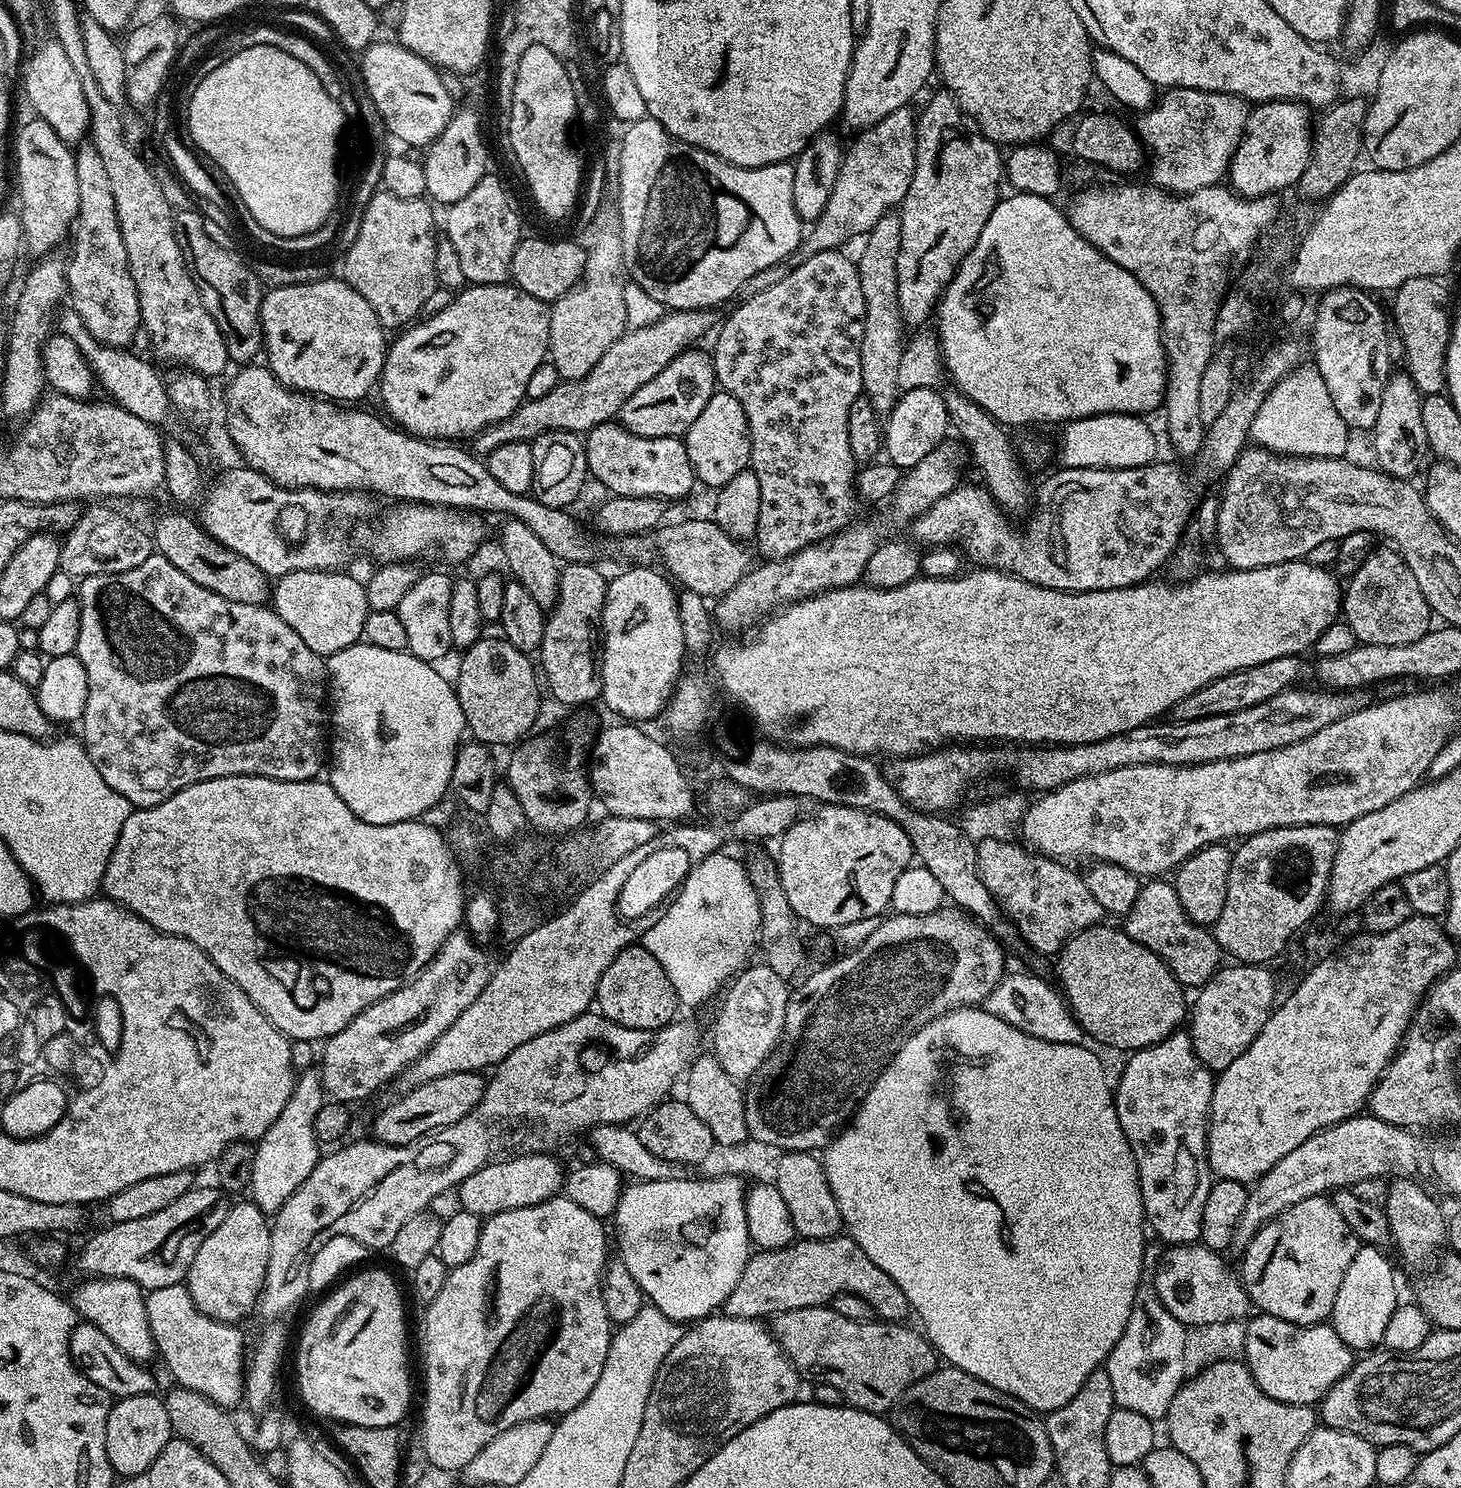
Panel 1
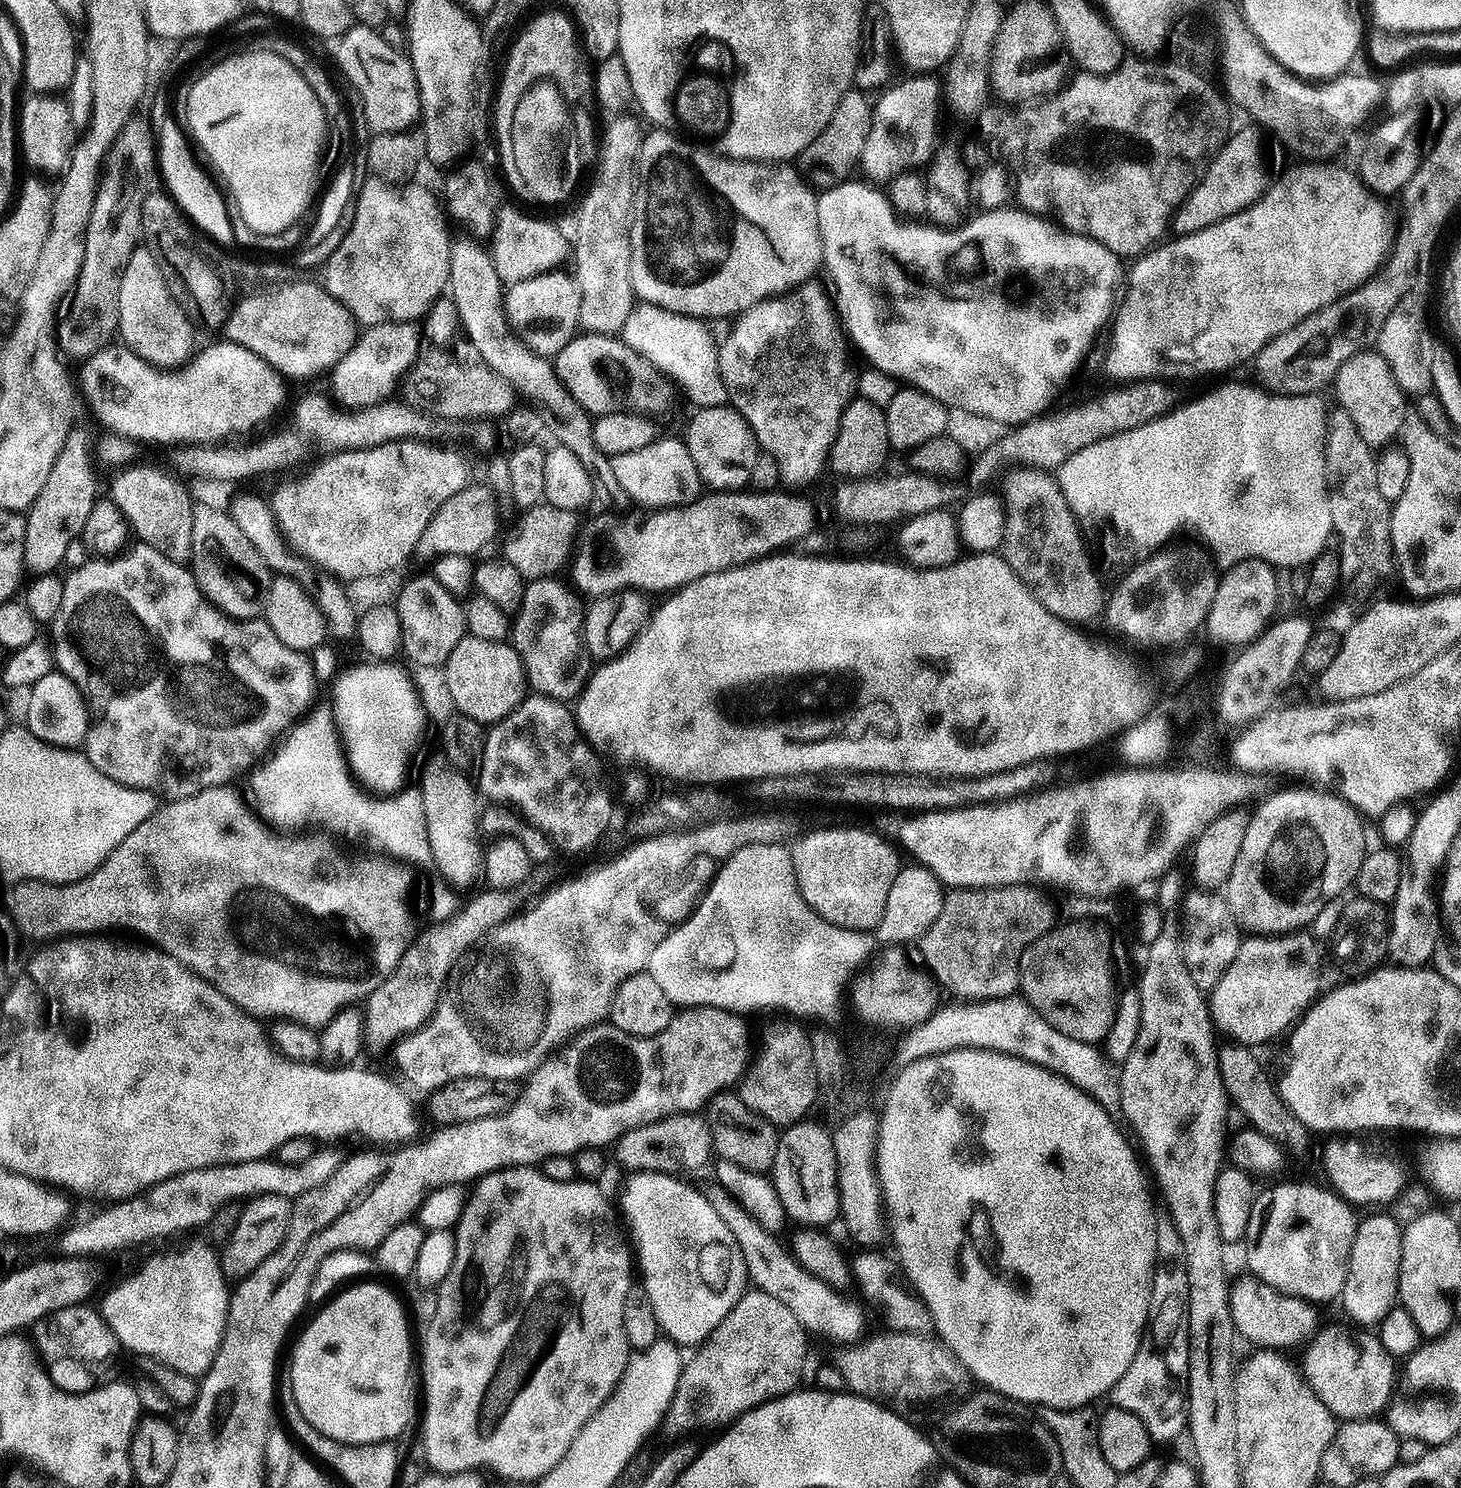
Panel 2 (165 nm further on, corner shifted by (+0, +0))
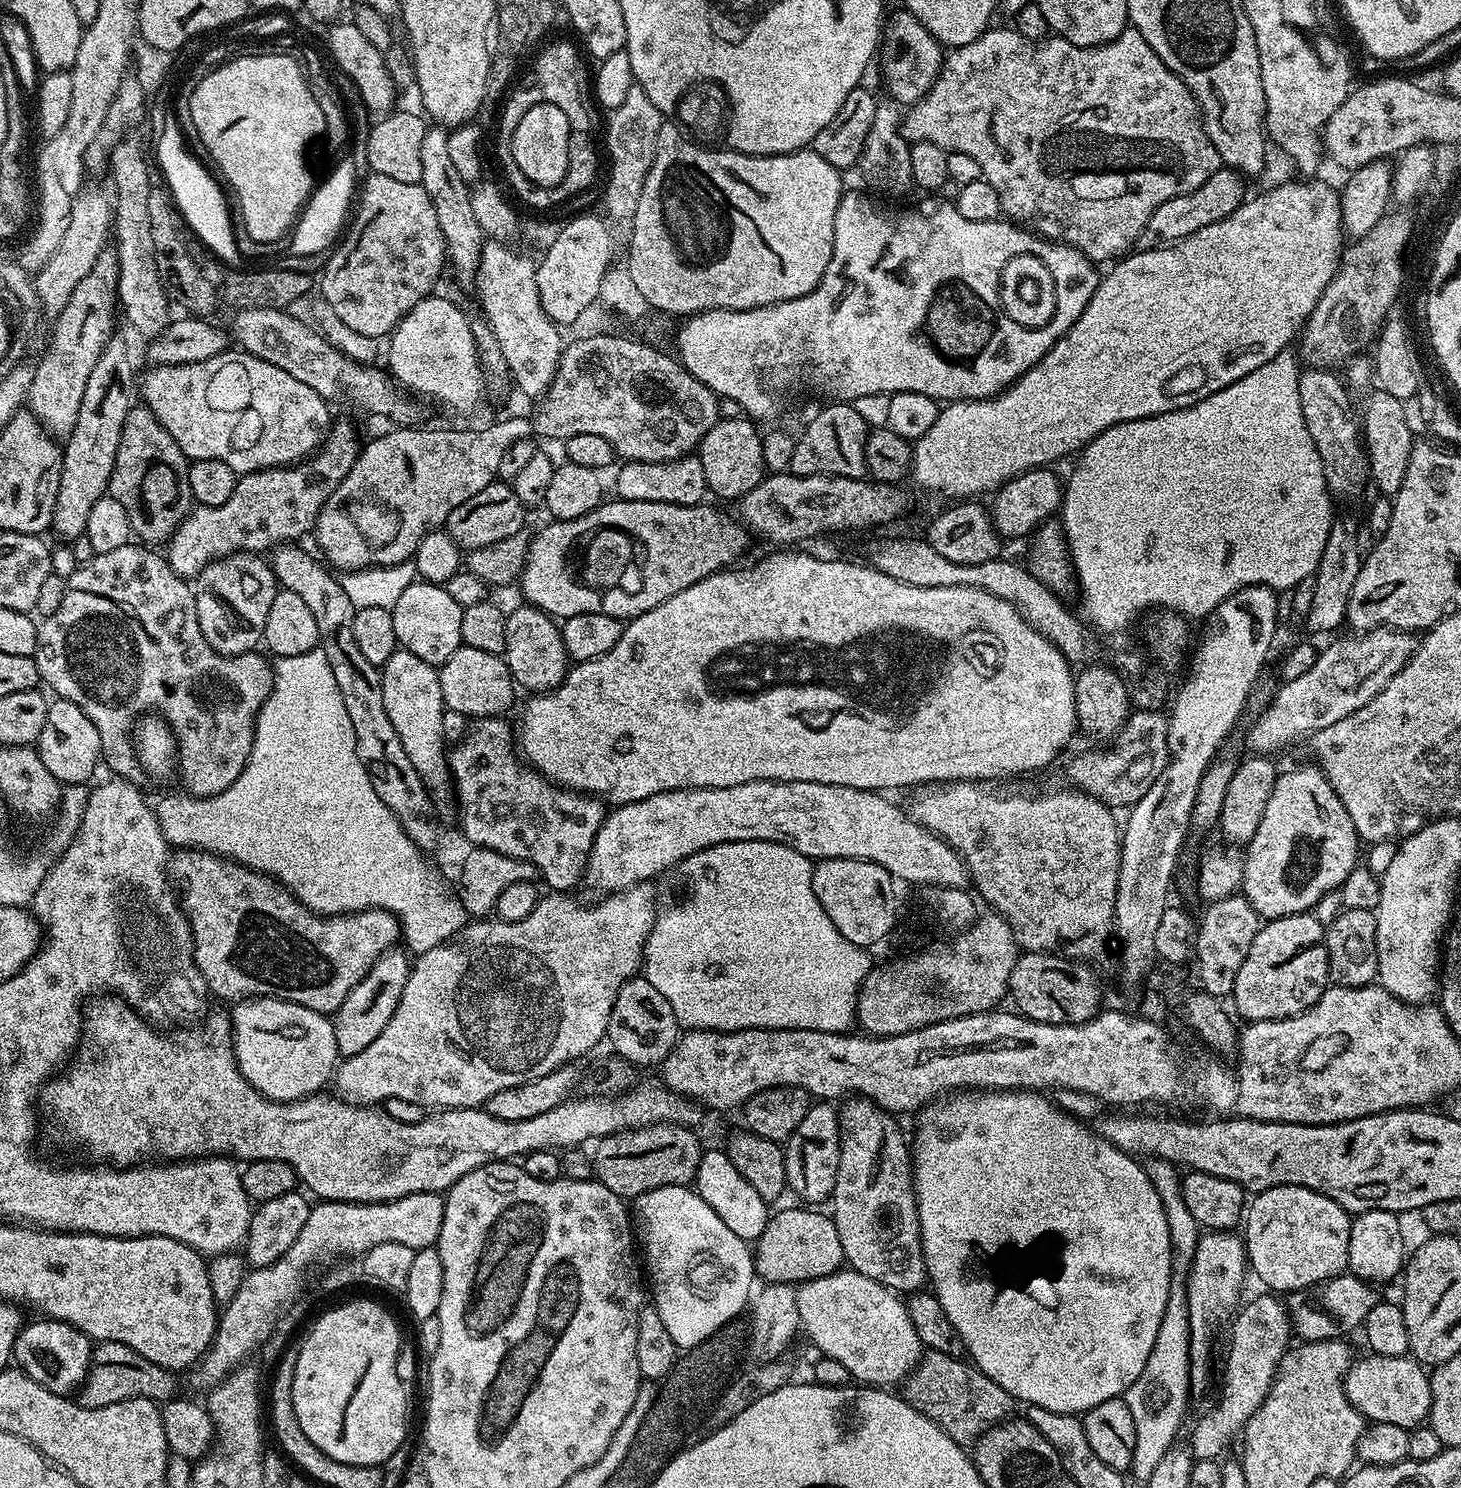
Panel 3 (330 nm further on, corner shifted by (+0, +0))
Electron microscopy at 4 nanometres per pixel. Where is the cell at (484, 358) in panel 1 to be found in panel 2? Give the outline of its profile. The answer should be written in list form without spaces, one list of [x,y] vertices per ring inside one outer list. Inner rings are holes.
[[[564,270],[542,273],[541,276],[507,285],[502,307],[508,327],[517,339],[545,357],[555,357],[580,328],[580,291],[575,279],[569,273],[567,276]]]

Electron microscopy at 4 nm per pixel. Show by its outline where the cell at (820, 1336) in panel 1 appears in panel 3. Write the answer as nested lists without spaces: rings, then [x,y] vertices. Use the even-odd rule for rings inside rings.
[[[925,1351],[916,1367],[903,1381],[902,1399],[914,1410],[933,1420],[941,1430],[961,1446],[971,1445],[986,1430],[1013,1415],[1014,1397],[998,1382],[973,1366],[967,1359],[945,1352]]]

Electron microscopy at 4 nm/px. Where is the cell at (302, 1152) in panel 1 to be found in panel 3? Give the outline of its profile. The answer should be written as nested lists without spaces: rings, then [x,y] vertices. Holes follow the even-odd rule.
[[[388,949],[375,960],[366,977],[354,986],[354,990],[347,995],[342,1006],[334,1014],[335,1042],[343,1057],[353,1056],[364,1050],[370,1042],[378,1038],[378,1034],[393,1017],[411,972],[407,953],[403,949],[401,951],[398,949]]]

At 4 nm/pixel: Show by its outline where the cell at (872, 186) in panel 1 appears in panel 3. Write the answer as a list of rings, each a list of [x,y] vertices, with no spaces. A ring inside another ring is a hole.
[[[1129,26],[1122,34],[1118,34],[1118,38],[1110,42],[1093,48],[1083,48],[1074,46],[1074,42],[1055,34],[1033,42],[1015,27],[996,27],[989,27],[988,31],[982,33],[974,42],[951,49],[945,55],[944,64],[938,69],[938,75],[933,79],[928,93],[903,113],[902,131],[909,142],[929,140],[942,146],[947,153],[961,152],[974,158],[981,167],[983,179],[988,180],[994,190],[998,190],[1001,213],[1009,221],[1031,230],[1049,242],[1063,242],[1069,248],[1076,248],[1093,262],[1112,262],[1123,257],[1125,252],[1139,241],[1150,214],[1154,214],[1154,210],[1158,210],[1162,202],[1170,202],[1170,198],[1178,198],[1182,194],[1198,190],[1198,186],[1202,186],[1202,182],[1206,182],[1210,174],[1221,168],[1218,150],[1214,150],[1208,131],[1204,128],[1199,102],[1193,98],[1192,91],[1185,86],[1182,78],[1173,74],[1166,62],[1162,62],[1162,58],[1158,58],[1158,54],[1150,50],[1146,38],[1142,38],[1136,28]]]

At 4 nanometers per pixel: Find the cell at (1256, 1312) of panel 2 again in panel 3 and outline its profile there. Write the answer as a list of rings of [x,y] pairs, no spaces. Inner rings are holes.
[[[1345,1274],[1330,1278],[1323,1284],[1318,1284],[1310,1288],[1305,1288],[1299,1292],[1290,1292],[1286,1296],[1286,1307],[1288,1310],[1288,1321],[1292,1324],[1292,1331],[1301,1341],[1310,1340],[1338,1340],[1347,1337],[1347,1332],[1352,1332],[1361,1327],[1366,1318],[1366,1314],[1370,1314],[1370,1310],[1374,1310],[1374,1306],[1381,1303],[1382,1296],[1379,1296],[1377,1289],[1373,1285],[1359,1280],[1357,1276]]]

